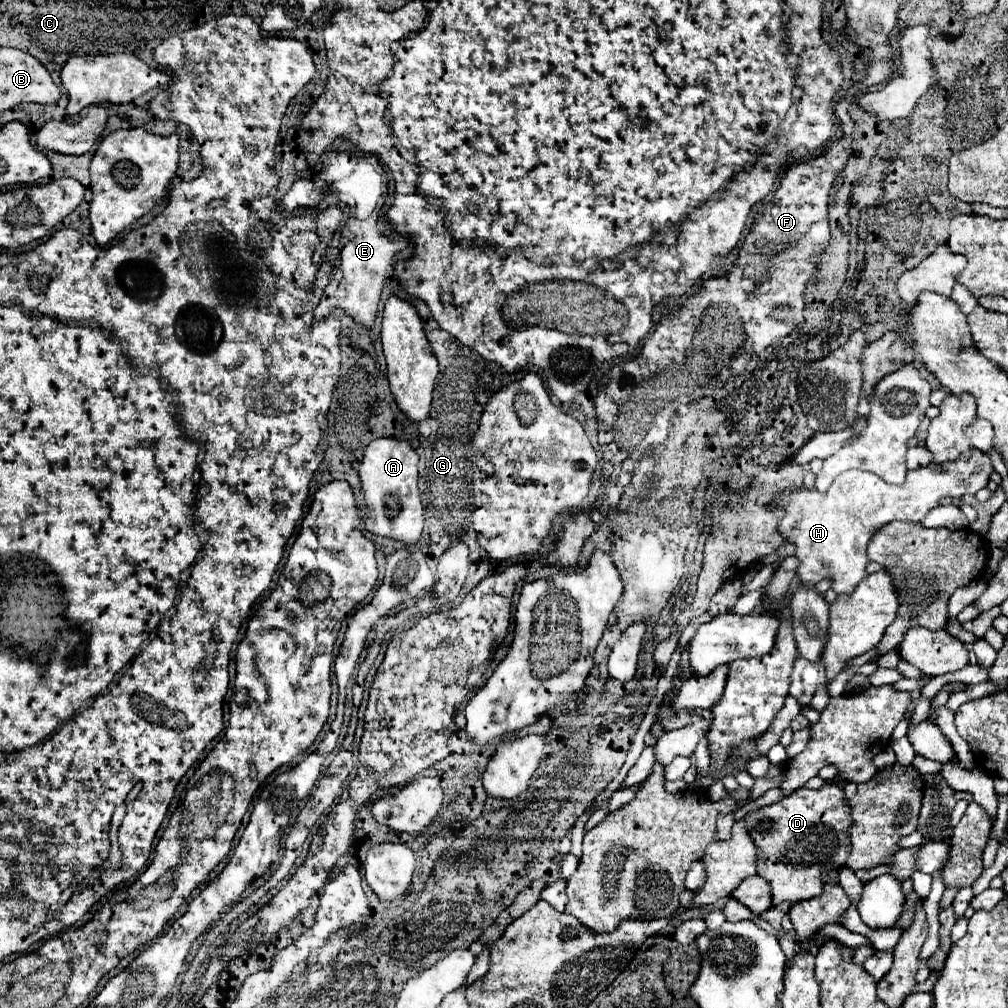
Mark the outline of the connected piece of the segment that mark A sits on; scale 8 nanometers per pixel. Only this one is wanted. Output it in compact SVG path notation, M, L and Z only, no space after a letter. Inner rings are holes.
M374 439L364 453L358 469L364 495L364 527L366 531L402 541L404 545L418 543L422 535L424 515L418 493L418 453L406 441Z

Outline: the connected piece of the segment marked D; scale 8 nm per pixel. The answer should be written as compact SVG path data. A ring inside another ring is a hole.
M822 785L820 789L798 789L794 795L746 815L746 825L750 825L750 835L758 847L758 875L772 883L774 905L822 895L822 875L842 869L850 855L850 811L840 787Z

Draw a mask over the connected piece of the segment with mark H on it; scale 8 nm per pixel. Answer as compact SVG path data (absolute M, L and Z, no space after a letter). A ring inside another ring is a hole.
M972 449L970 455L960 457L960 461L952 461L952 463L944 463L944 465L928 465L928 467L920 467L916 471L908 471L906 483L904 485L890 485L882 479L878 479L878 475L874 473L866 473L866 471L848 471L842 473L826 493L818 493L816 489L806 489L802 485L802 489L794 489L794 491L786 491L782 497L774 499L780 507L786 509L784 519L780 521L778 529L784 537L788 537L794 545L796 545L796 557L800 559L800 571L798 575L816 585L822 579L830 579L832 589L837 595L843 593L850 594L854 591L854 585L858 585L862 579L868 577L866 573L866 565L868 565L868 557L866 557L866 547L870 541L870 535L896 519L902 521L922 521L922 517L932 509L938 507L938 501L944 497L954 497L960 499L962 495L974 495L978 489L986 487L990 481L990 475L994 473L994 467L990 463L990 455L980 451L980 449Z

